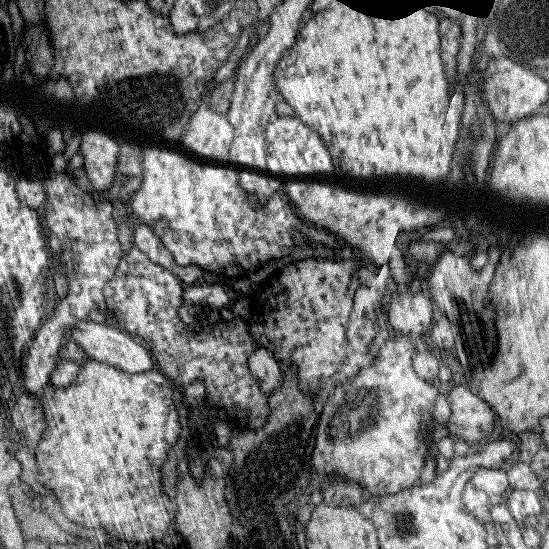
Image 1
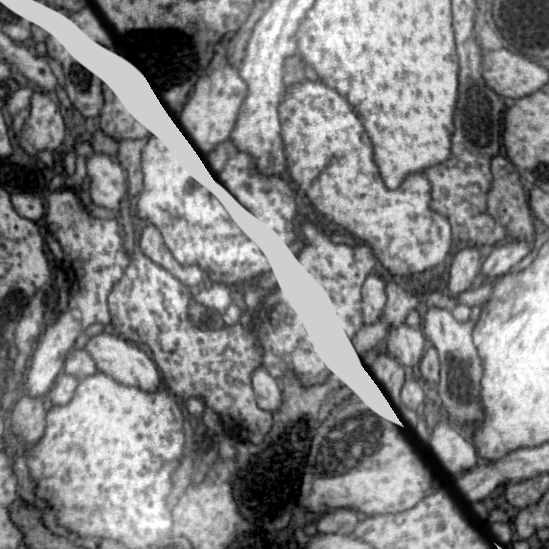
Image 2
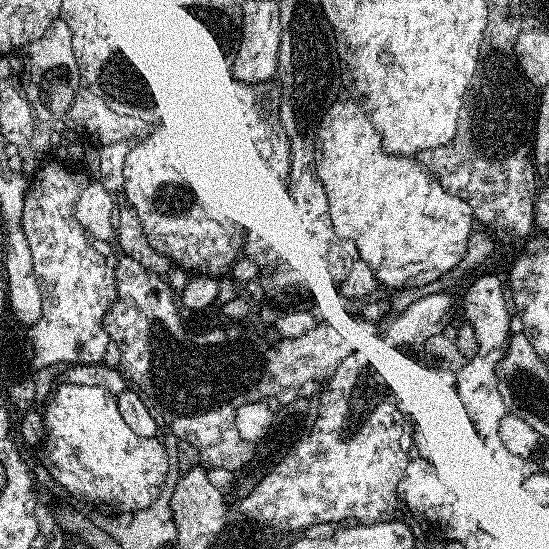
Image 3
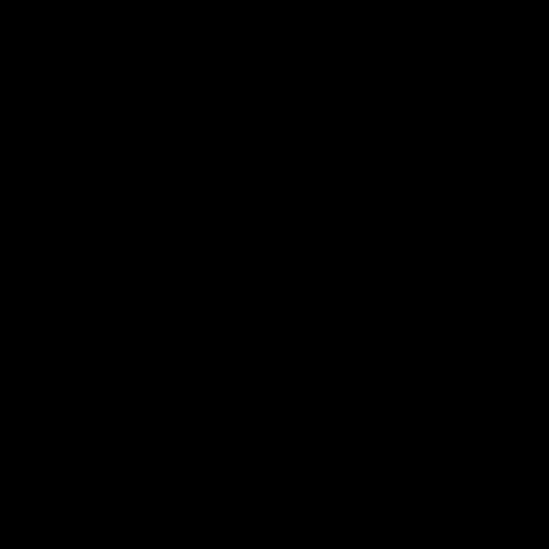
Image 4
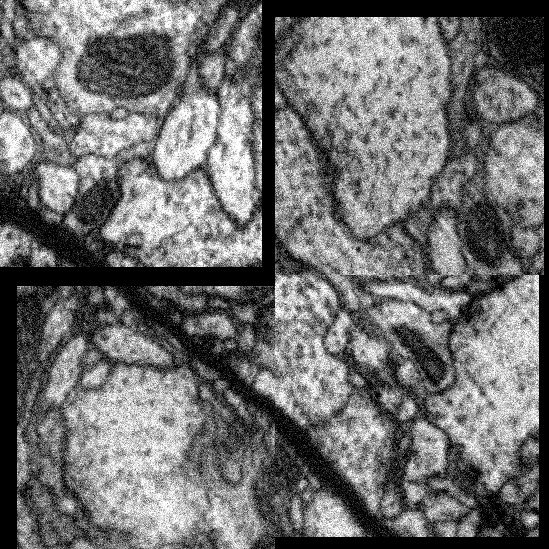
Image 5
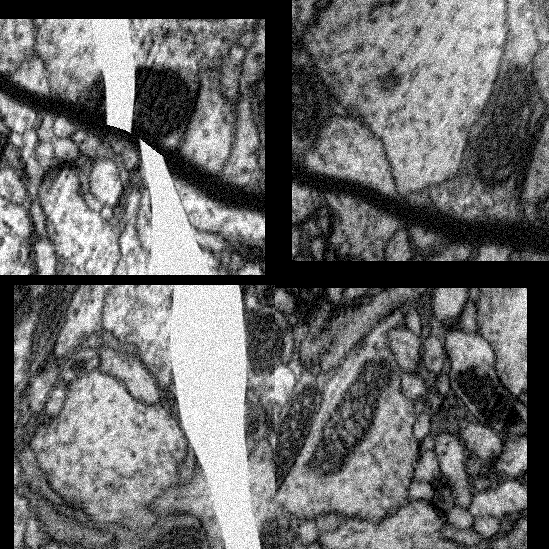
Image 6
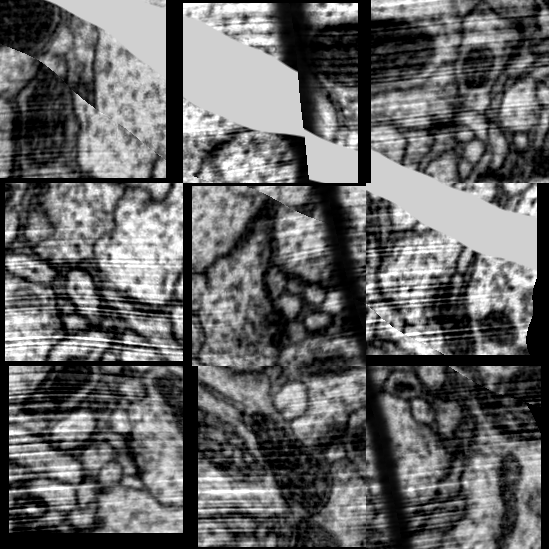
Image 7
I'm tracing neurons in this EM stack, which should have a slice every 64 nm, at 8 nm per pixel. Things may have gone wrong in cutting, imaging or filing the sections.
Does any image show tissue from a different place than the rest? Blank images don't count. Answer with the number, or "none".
none

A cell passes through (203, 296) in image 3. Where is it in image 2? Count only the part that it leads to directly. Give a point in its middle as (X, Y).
(219, 298)

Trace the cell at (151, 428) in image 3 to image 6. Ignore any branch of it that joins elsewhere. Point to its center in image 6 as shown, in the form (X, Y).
(135, 375)

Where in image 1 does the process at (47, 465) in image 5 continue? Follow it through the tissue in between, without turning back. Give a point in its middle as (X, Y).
(29, 466)

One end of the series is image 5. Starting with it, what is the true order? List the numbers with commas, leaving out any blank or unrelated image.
5, 1, 2, 7, 6, 3

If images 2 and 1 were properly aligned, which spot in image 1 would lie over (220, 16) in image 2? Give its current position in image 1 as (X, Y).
(208, 58)

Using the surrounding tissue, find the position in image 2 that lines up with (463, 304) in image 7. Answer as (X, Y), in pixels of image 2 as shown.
(48, 280)

